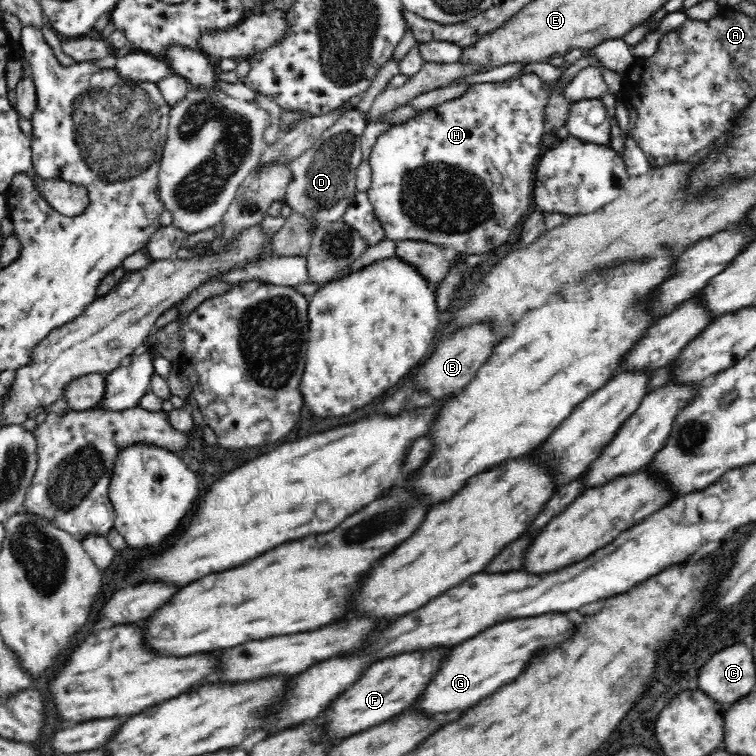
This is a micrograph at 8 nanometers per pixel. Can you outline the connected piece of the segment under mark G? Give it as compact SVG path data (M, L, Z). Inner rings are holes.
M550 612L534 618L510 619L483 630L456 648L451 647L439 662L438 672L428 681L428 686L420 692L410 710L426 718L434 718L438 714L462 712L468 706L474 706L480 698L494 694L502 684L514 680L532 658L534 650L558 644L562 638L570 636L572 628L574 626L568 618L560 618Z

